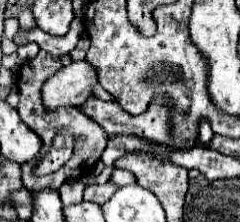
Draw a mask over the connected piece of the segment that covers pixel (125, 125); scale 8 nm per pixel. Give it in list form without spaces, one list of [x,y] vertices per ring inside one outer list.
[[[94,96],[82,106],[78,106],[86,116],[94,118],[104,132],[110,136],[138,136],[154,142],[170,142],[172,122],[166,106],[160,104],[162,98],[154,98],[150,108],[142,116],[130,116],[116,102],[102,102]]]

